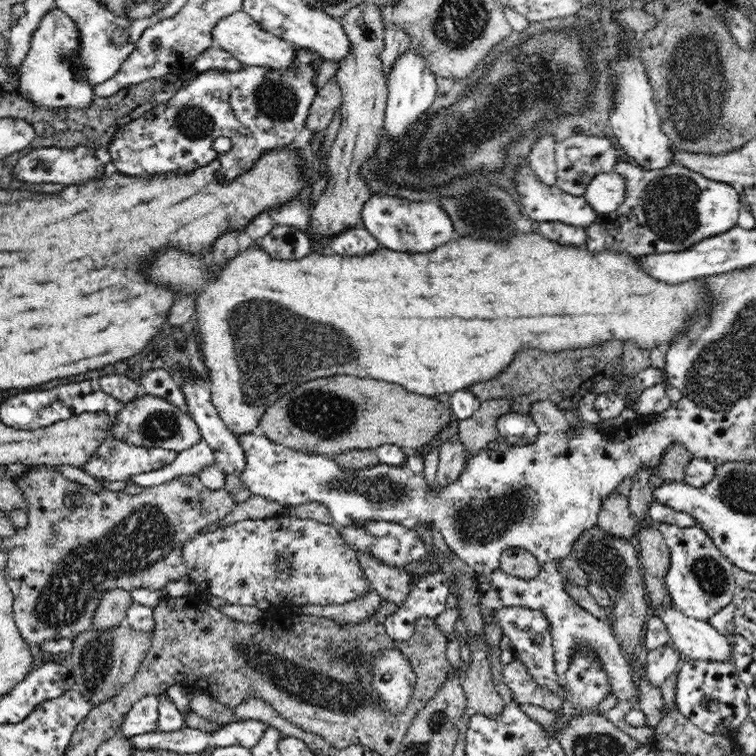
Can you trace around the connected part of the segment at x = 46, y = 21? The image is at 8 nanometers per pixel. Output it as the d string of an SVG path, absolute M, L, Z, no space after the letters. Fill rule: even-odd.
M55 7L45 14L31 36L30 48L26 58L22 60L18 72L18 92L24 99L34 105L48 109L80 108L91 105L95 99L90 81L78 73L78 67L68 63L67 57L78 57L80 50L80 33L78 25L60 8Z

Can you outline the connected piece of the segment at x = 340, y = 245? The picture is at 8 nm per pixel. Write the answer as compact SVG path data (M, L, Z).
M364 226L340 232L338 236L324 240L324 246L342 256L364 256L380 248L380 244L374 240L374 236L370 236L370 232L364 230Z

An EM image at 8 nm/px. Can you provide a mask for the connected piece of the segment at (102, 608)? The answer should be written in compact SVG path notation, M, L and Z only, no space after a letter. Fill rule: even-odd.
M124 589L107 590L99 600L93 620L92 629L109 629L123 624L128 607L132 604L130 591Z

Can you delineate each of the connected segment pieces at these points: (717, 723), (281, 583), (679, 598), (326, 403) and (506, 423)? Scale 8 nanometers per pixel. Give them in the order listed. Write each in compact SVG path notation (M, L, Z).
M683 659L680 664L675 704L700 730L712 736L731 735L749 718L749 698L733 659L725 661Z
M286 512L266 519L240 520L230 526L200 533L182 546L182 557L188 567L190 580L202 584L212 596L220 596L227 604L257 606L260 610L266 610L272 604L346 604L373 590L358 563L356 551L342 539L337 525L292 517Z
M657 523L670 553L670 566L667 568L665 583L670 593L672 604L686 616L706 621L719 610L722 610L739 589L733 577L733 564L719 551L712 539L699 527L679 527L675 524Z
M330 376L330 378L320 378L318 380L310 380L298 388L294 388L288 394L284 394L277 402L274 402L260 419L258 430L266 435L271 441L276 444L284 445L288 448L296 449L311 455L324 455L330 457L352 449L376 449L384 445L396 445L413 452L422 452L422 446L428 444L437 434L445 428L450 422L450 408L447 403L439 402L435 397L416 396L414 393L406 391L406 389L384 380L370 380L370 378L356 378L356 376Z
M510 411L497 420L497 430L509 442L516 445L534 444L539 428L532 415L521 415Z

